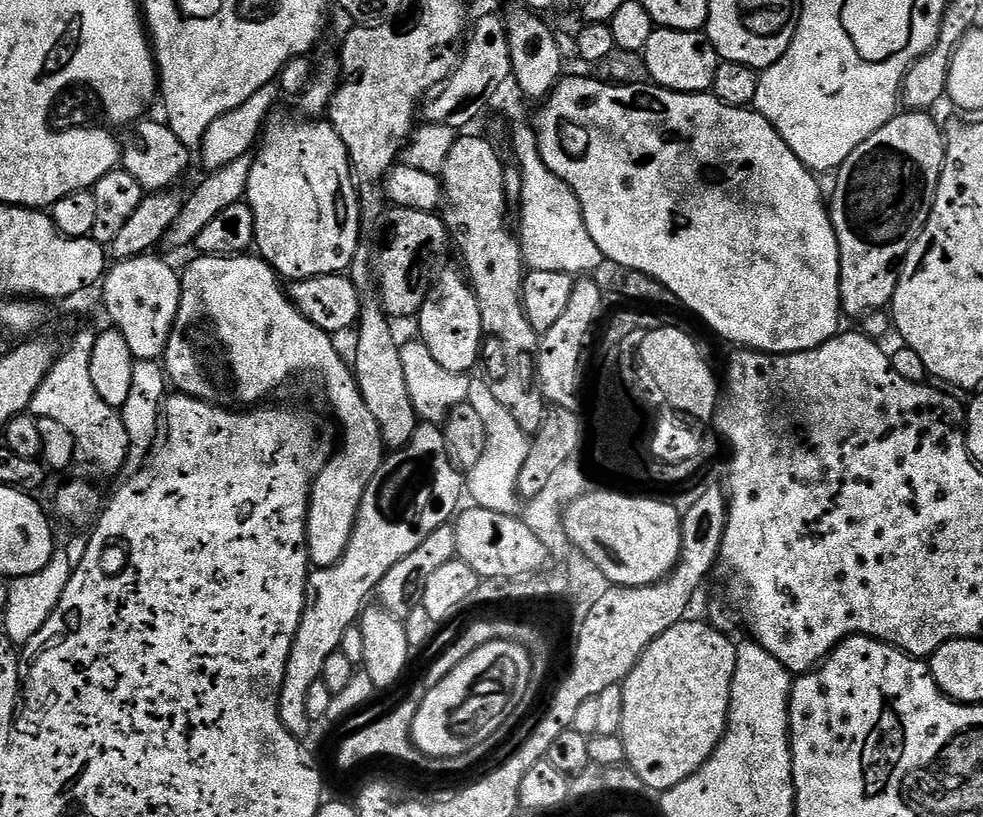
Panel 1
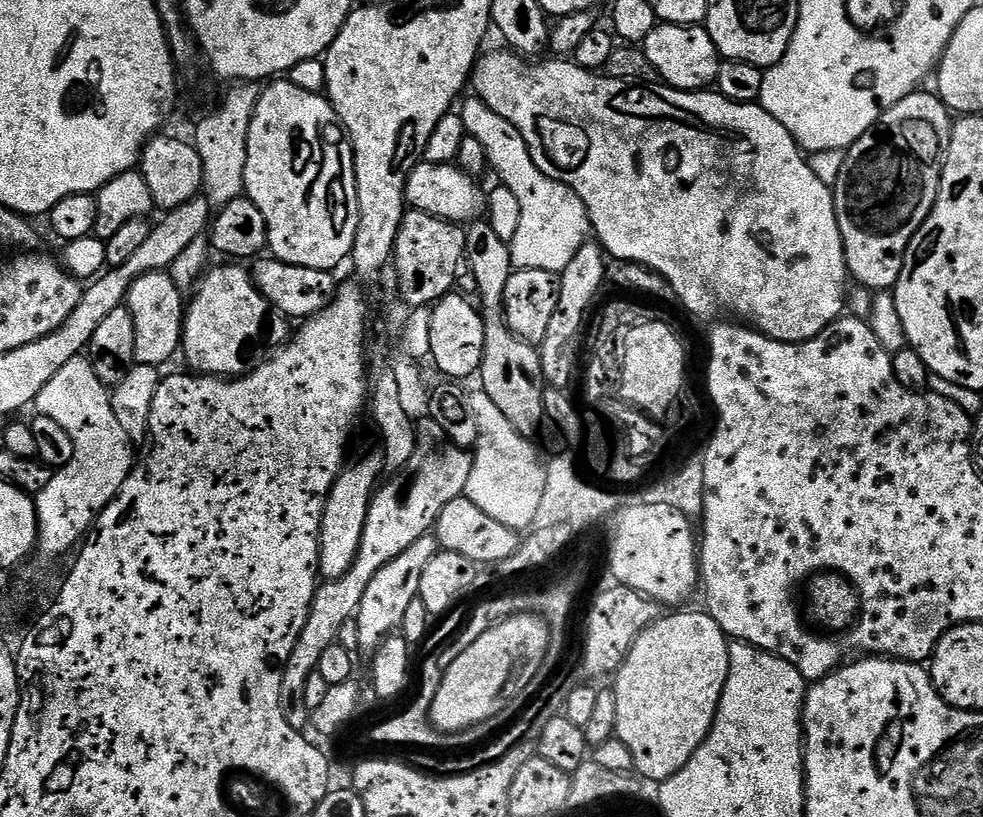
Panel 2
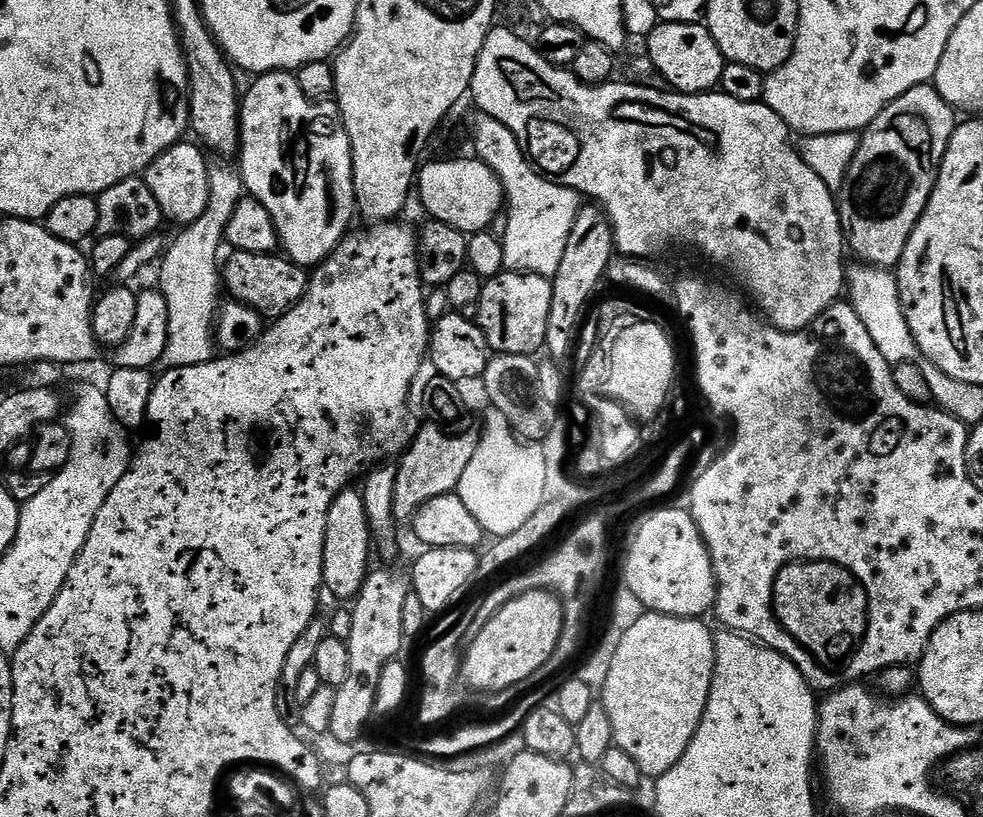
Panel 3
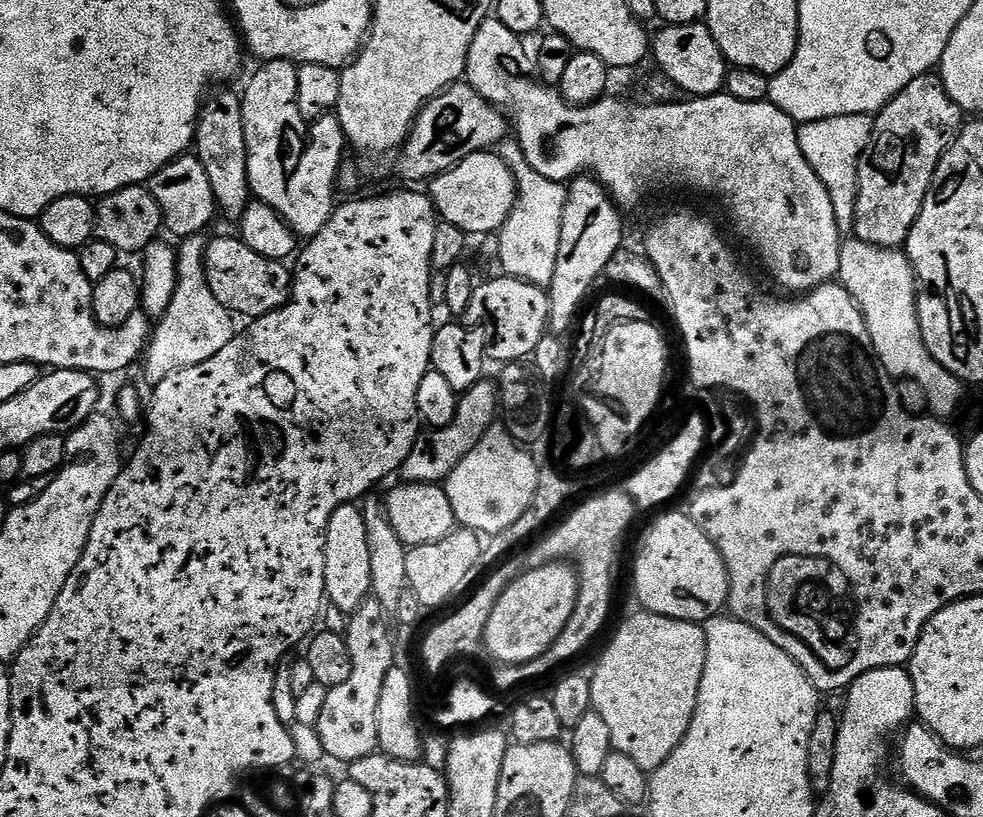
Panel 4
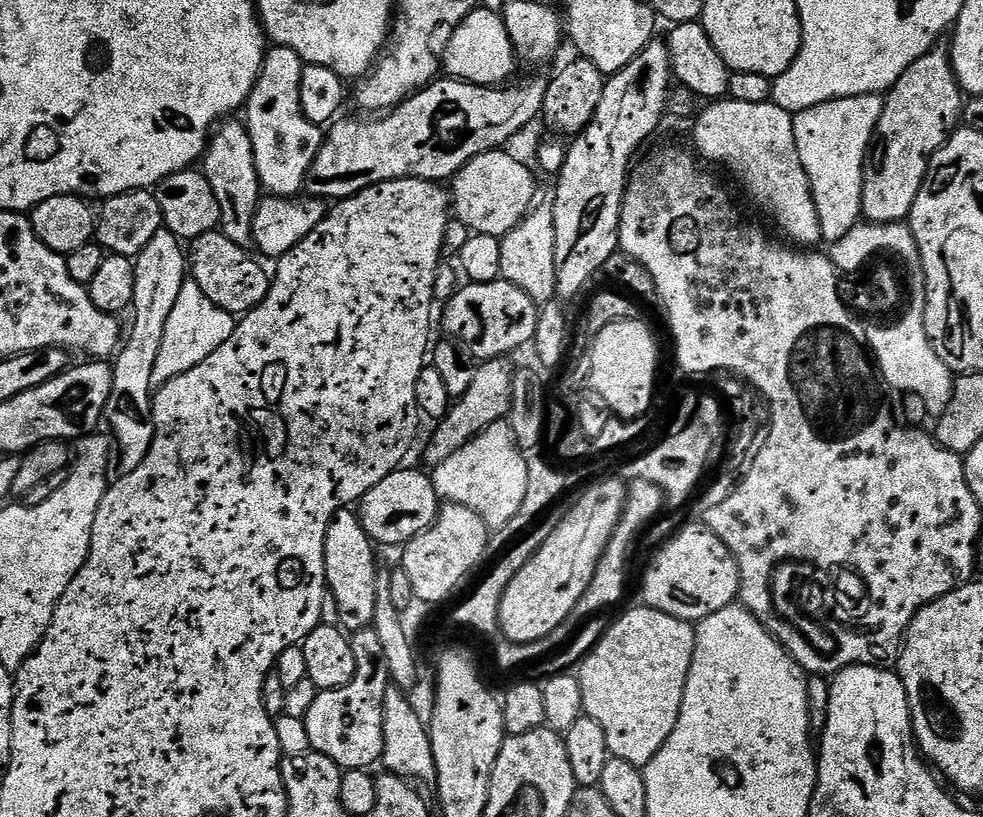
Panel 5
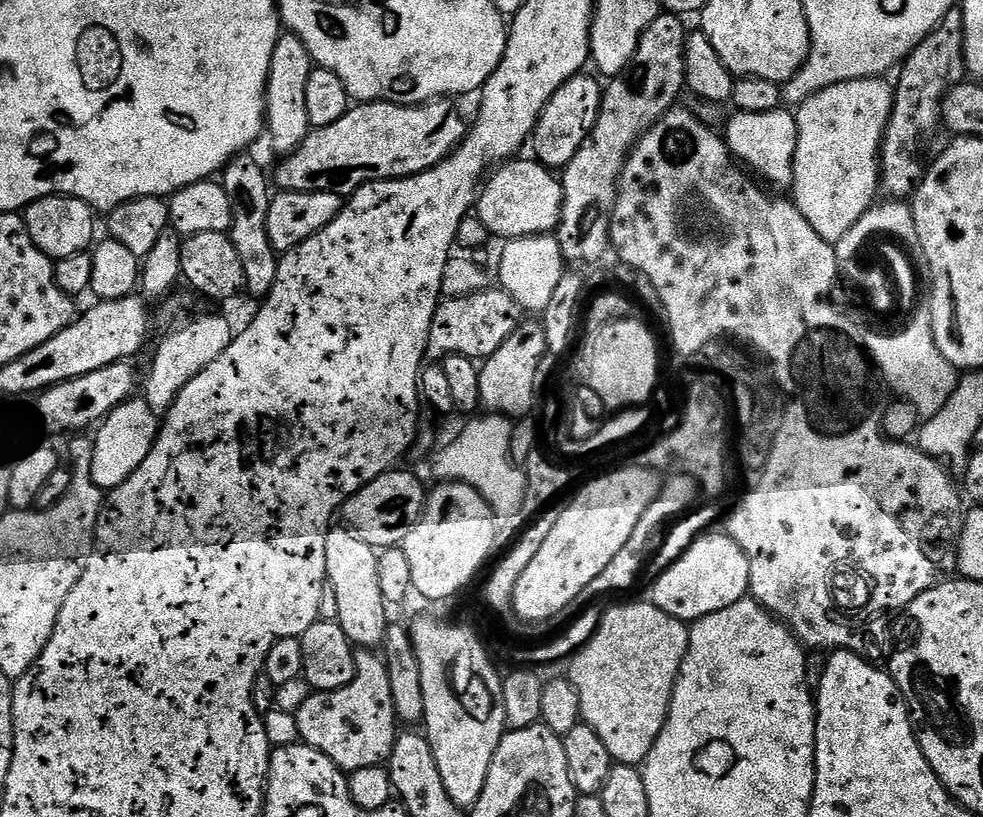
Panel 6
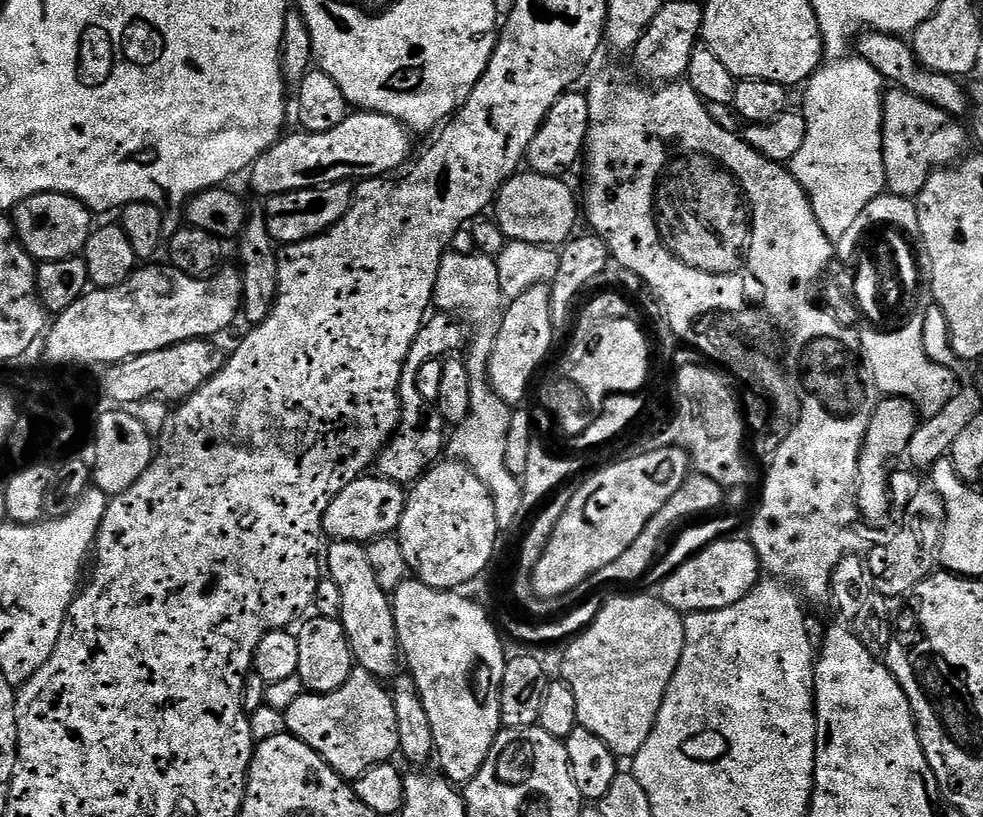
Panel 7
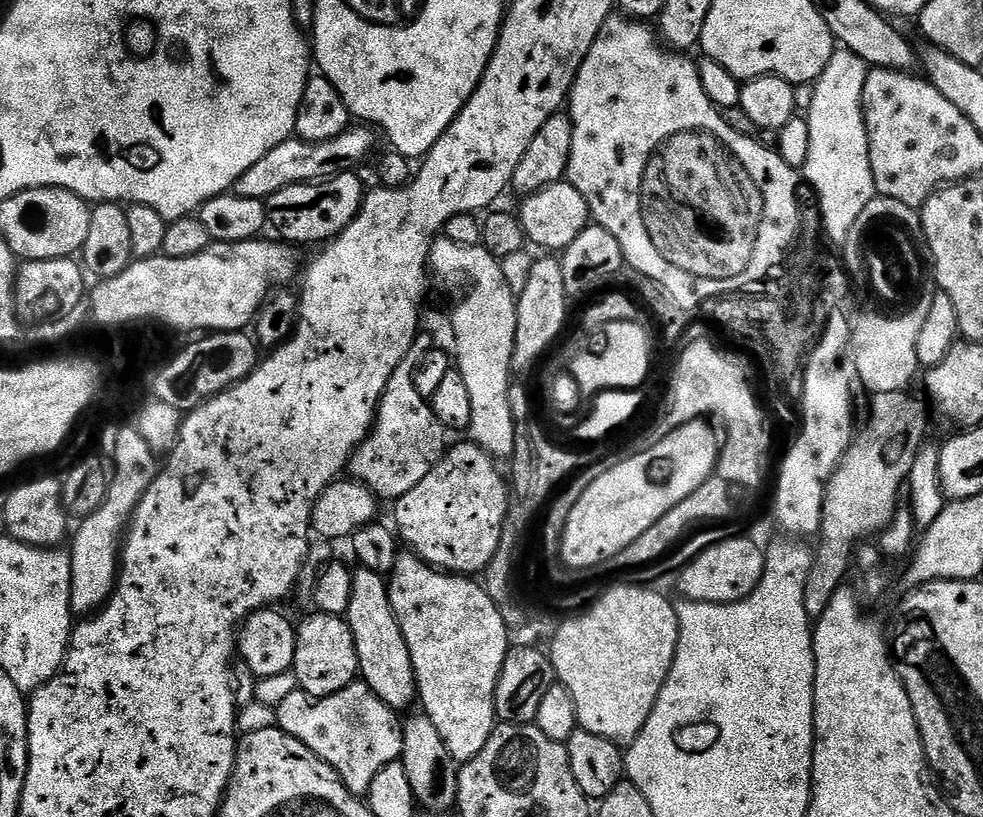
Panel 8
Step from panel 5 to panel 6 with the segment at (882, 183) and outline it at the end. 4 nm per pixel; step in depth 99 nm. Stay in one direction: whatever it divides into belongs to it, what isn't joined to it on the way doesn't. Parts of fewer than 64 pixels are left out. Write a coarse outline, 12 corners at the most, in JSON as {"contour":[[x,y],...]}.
{"contour":[[951,8],[904,59],[880,145],[880,186],[900,202],[920,143],[965,83],[963,14]]}

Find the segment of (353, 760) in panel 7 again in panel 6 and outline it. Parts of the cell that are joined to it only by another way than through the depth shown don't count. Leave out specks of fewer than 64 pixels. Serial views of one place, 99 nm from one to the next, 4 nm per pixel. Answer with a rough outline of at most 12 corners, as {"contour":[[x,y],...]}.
{"contour":[[383,655],[356,677],[313,691],[301,741],[345,773],[392,755],[398,735]]}

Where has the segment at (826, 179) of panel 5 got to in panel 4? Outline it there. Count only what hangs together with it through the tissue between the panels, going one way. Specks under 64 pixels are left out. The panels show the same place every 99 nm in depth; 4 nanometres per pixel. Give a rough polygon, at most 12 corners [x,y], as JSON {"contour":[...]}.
{"contour":[[872,116],[799,125],[841,233],[856,226],[860,156]]}

